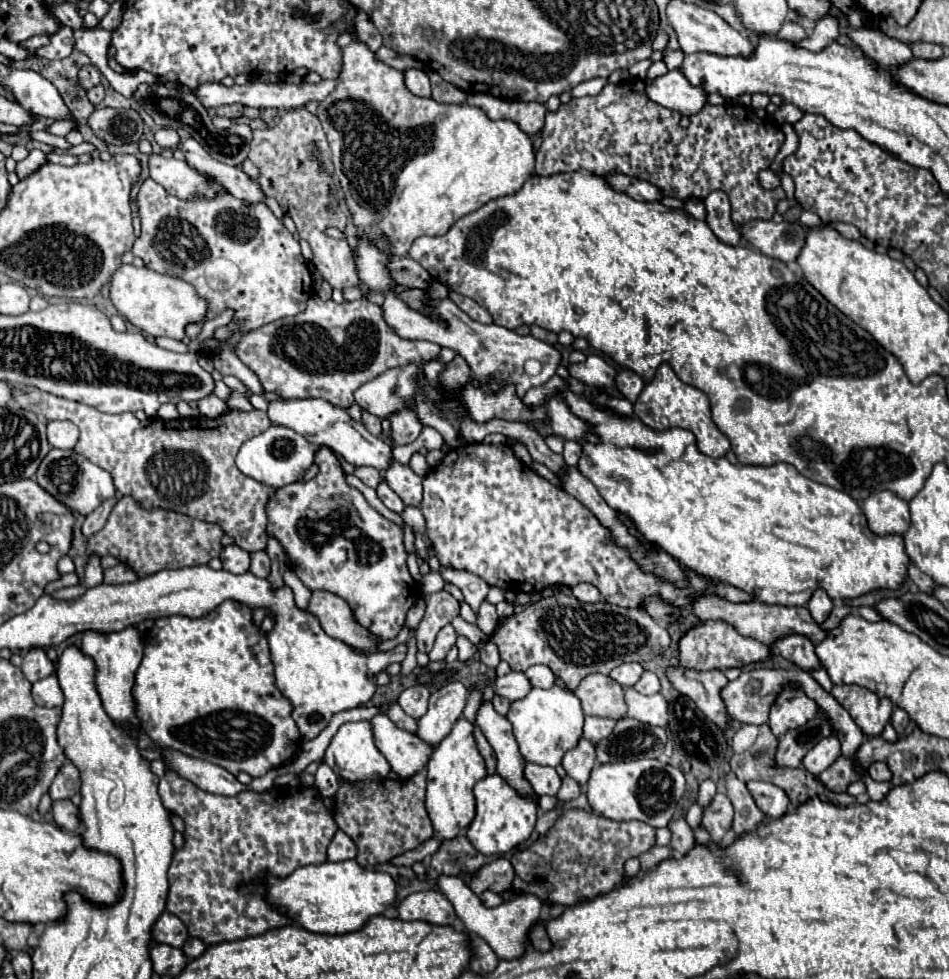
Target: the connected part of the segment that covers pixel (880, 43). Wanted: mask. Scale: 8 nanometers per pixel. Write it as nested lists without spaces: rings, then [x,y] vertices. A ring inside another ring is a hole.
[[[844,13],[838,15],[838,23],[840,23],[840,33],[850,37],[850,41],[856,47],[860,47],[866,57],[874,59],[880,67],[898,67],[908,59],[912,59],[912,51],[906,43],[884,35],[880,29],[870,29],[870,27],[854,29],[848,25]]]

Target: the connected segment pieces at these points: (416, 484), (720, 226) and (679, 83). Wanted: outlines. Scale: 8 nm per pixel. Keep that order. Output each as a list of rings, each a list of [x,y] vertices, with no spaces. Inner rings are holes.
[[[392,461],[386,469],[386,481],[396,491],[396,495],[412,507],[420,507],[422,503],[422,477],[418,477],[410,467]]]
[[[712,191],[706,199],[706,223],[712,229],[712,233],[728,243],[728,245],[740,245],[742,237],[738,235],[732,219],[730,219],[730,201],[724,191]]]
[[[668,71],[662,77],[646,81],[646,97],[666,109],[676,109],[684,117],[698,113],[706,105],[706,91],[694,87],[680,71]]]

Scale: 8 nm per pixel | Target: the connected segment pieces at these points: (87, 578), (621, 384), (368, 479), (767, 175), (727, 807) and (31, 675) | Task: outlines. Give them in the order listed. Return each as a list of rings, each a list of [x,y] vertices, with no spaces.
[[[90,559],[88,565],[86,565],[86,575],[84,575],[84,587],[90,589],[90,587],[96,587],[104,581],[104,573],[102,573],[102,567],[100,567],[100,559]]]
[[[630,369],[618,371],[614,383],[616,383],[618,391],[620,391],[626,399],[630,399],[632,403],[638,399],[638,395],[640,395],[640,391],[642,391],[642,387],[644,387],[644,379],[642,379],[640,375],[636,375],[634,371],[630,371]]]
[[[356,467],[354,475],[368,487],[376,487],[380,483],[380,479],[382,479],[382,475],[374,467]]]
[[[770,167],[768,169],[762,169],[758,173],[758,181],[760,181],[760,185],[764,189],[776,189],[776,187],[780,187],[780,175],[776,171],[772,171]]]
[[[716,793],[714,799],[704,807],[702,825],[708,829],[714,843],[720,843],[724,833],[732,827],[732,815],[734,815],[732,801],[724,793]]]
[[[30,649],[24,655],[24,661],[22,661],[20,669],[30,683],[36,683],[38,679],[44,679],[44,677],[54,673],[54,663],[48,659],[44,649]]]

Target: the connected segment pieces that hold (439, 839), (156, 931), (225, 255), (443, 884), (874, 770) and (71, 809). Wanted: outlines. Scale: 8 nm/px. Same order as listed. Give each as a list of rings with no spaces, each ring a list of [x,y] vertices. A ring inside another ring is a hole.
[[[460,717],[450,731],[450,735],[434,749],[426,771],[428,771],[428,791],[426,791],[426,809],[432,819],[434,827],[434,837],[422,843],[416,851],[408,851],[406,855],[400,855],[398,859],[392,859],[394,865],[414,865],[416,861],[422,861],[424,857],[434,855],[444,841],[454,839],[462,829],[468,829],[474,815],[476,815],[476,805],[474,805],[474,795],[472,787],[486,777],[486,765],[482,755],[476,749],[474,735],[472,735],[474,725],[468,723],[464,717]]]
[[[166,911],[158,917],[158,921],[152,927],[152,939],[156,943],[166,943],[170,947],[182,947],[186,937],[188,933],[186,933],[184,923],[176,915],[170,915]]]
[[[146,179],[140,185],[138,209],[142,233],[136,239],[132,253],[140,257],[148,269],[156,273],[168,273],[192,283],[196,291],[210,303],[210,315],[206,319],[216,317],[222,309],[236,311],[234,321],[226,329],[218,329],[214,333],[216,339],[226,339],[230,333],[240,329],[258,329],[266,323],[272,323],[286,315],[298,315],[306,309],[306,301],[312,297],[314,291],[308,265],[300,253],[300,243],[264,203],[258,203],[258,207],[250,207],[248,203],[242,203],[242,199],[234,199],[234,195],[222,195],[212,201],[182,201],[168,195],[162,185]]]
[[[440,877],[438,879],[438,889],[454,905],[454,909],[456,909],[458,917],[462,919],[466,931],[486,939],[486,943],[494,949],[494,953],[500,959],[516,959],[518,955],[522,955],[522,947],[524,947],[524,941],[526,941],[524,937],[526,937],[530,925],[540,917],[540,909],[542,909],[542,903],[536,895],[514,897],[514,899],[508,899],[502,905],[494,907],[494,909],[488,909],[488,907],[482,907],[478,895],[472,893],[470,887],[466,887],[466,883],[458,877]]]
[[[872,763],[868,767],[868,775],[876,781],[890,781],[890,769],[886,767],[886,763]]]
[[[70,799],[56,801],[54,807],[52,807],[52,815],[54,815],[56,825],[62,827],[62,829],[66,829],[66,831],[76,831],[82,825],[80,809]]]

